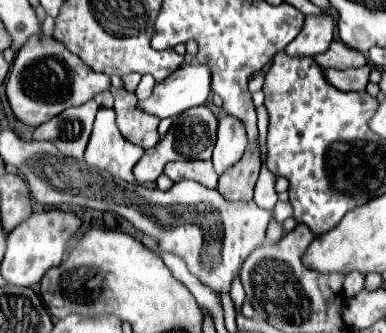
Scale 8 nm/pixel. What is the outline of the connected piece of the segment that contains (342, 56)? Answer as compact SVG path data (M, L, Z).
M333 40L329 50L315 56L317 64L321 64L323 68L359 68L359 66L367 66L369 60L365 54L355 52L353 48L347 48L341 40Z

